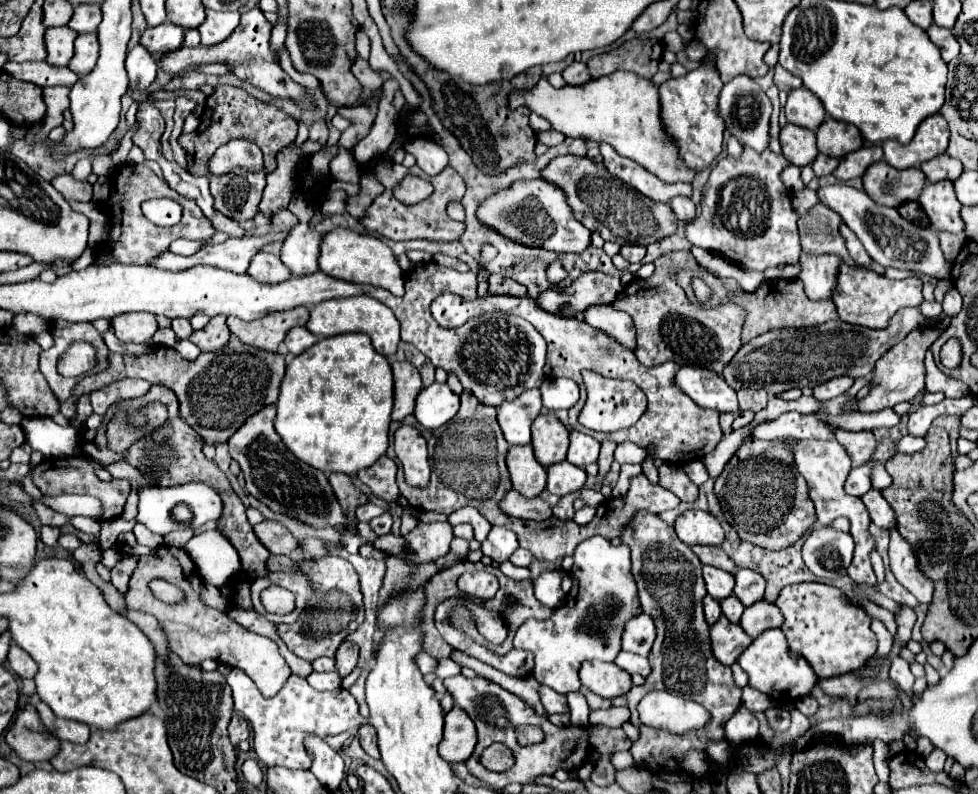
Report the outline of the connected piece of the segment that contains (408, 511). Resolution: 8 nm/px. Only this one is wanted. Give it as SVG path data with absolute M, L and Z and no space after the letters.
M404 506L402 508L402 536L404 534L408 534L416 524L418 524L418 520L414 518L414 514L412 514L412 506Z

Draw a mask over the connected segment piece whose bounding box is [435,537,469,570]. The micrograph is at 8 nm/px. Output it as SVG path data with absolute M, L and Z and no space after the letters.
M454 537L449 552L436 560L435 564L439 570L450 568L460 561L464 561L469 553L469 543L466 540Z

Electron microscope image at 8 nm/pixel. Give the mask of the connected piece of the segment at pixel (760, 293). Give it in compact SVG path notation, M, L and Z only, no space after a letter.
M680 272L678 274L678 282L684 288L686 296L690 298L692 304L698 304L697 298L692 294L692 286L690 280L698 276L702 280L708 282L708 286L712 288L714 294L710 297L710 306L715 307L718 304L726 304L726 302L734 302L738 306L742 306L746 310L746 322L742 326L742 342L750 342L752 338L768 332L768 330L776 330L776 328L808 328L808 326L820 326L828 320L838 320L836 314L836 306L834 302L812 302L806 298L804 290L802 290L802 282L796 280L764 280L754 292L736 292L736 294L728 294L726 288L722 286L720 280L716 280L712 274L706 272Z

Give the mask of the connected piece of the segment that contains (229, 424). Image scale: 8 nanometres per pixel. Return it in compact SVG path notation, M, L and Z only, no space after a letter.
M236 336L230 338L230 342L212 354L200 354L196 360L188 362L184 360L174 348L164 348L164 346L154 346L150 352L146 354L108 354L108 368L104 372L98 374L90 374L84 376L72 390L74 400L78 400L82 394L88 394L92 390L100 390L102 386L108 386L120 378L144 378L150 384L162 384L166 388L170 388L178 400L180 400L180 416L194 428L198 430L198 434L204 438L204 442L210 444L220 444L220 442L228 442L228 438L246 422L248 416L252 416L256 410L260 410L266 404L274 404L278 400L278 392L280 392L280 382L284 378L284 356L276 354L276 352L266 352L254 346L246 346L242 344Z

